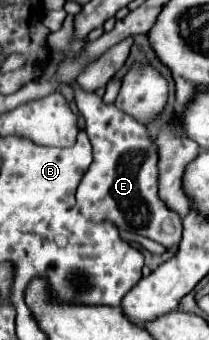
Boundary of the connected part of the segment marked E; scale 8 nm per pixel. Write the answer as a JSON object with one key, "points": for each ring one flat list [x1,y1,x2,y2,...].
{"points":[[77,80,71,82,71,88,93,144,93,164,77,188,79,210,89,216,89,220,109,220,117,228,151,238,165,248,179,244,183,232,181,216,171,212,167,204,159,200,159,152,157,144,149,136,149,130,117,110,115,104,105,106,97,94,83,90]]}

